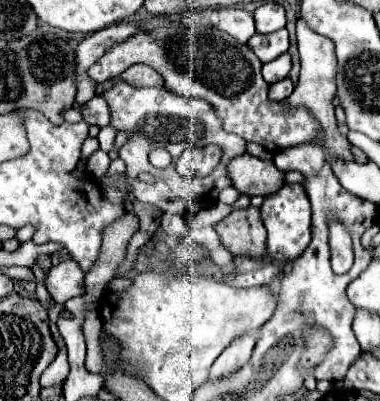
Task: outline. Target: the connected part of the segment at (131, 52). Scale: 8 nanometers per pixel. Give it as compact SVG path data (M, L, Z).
M171 22L149 32L137 32L129 40L109 48L87 74L95 82L103 82L133 64L147 64L157 70L165 80L165 88L173 94L207 100L221 116L227 132L239 134L247 142L257 142L269 152L309 142L319 134L319 124L305 108L285 110L279 102L267 98L267 82L261 76L261 62L255 52L217 28L193 30L183 22Z

